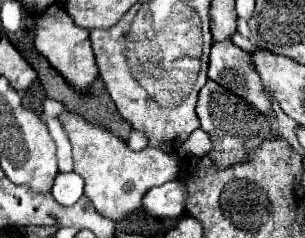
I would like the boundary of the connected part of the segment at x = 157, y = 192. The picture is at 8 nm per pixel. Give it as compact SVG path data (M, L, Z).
M174 179L160 187L152 187L142 197L142 209L154 217L180 217L186 209L188 189L184 181Z

